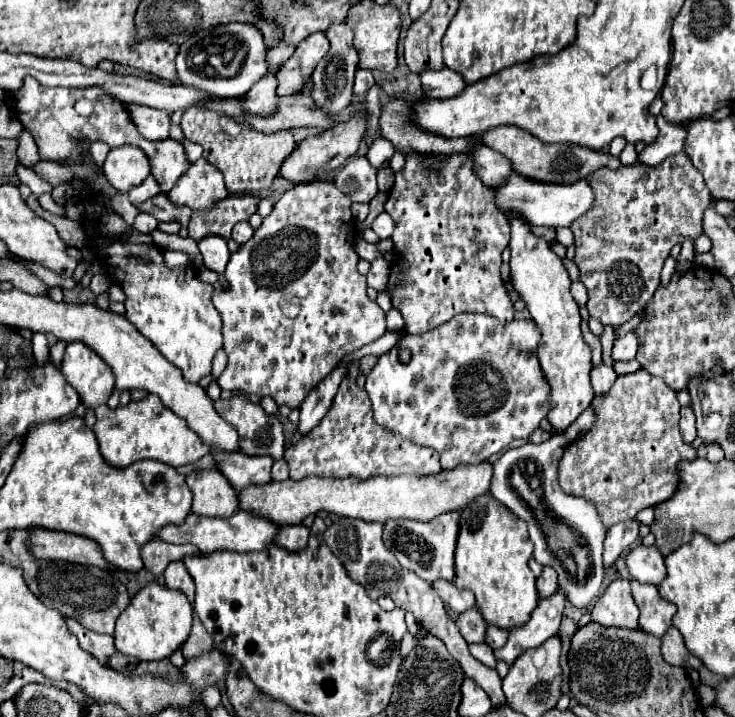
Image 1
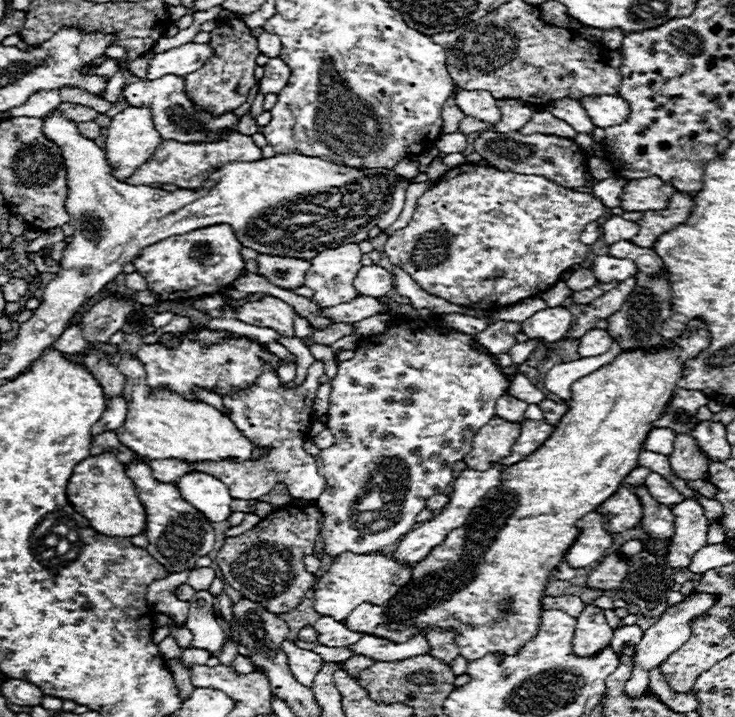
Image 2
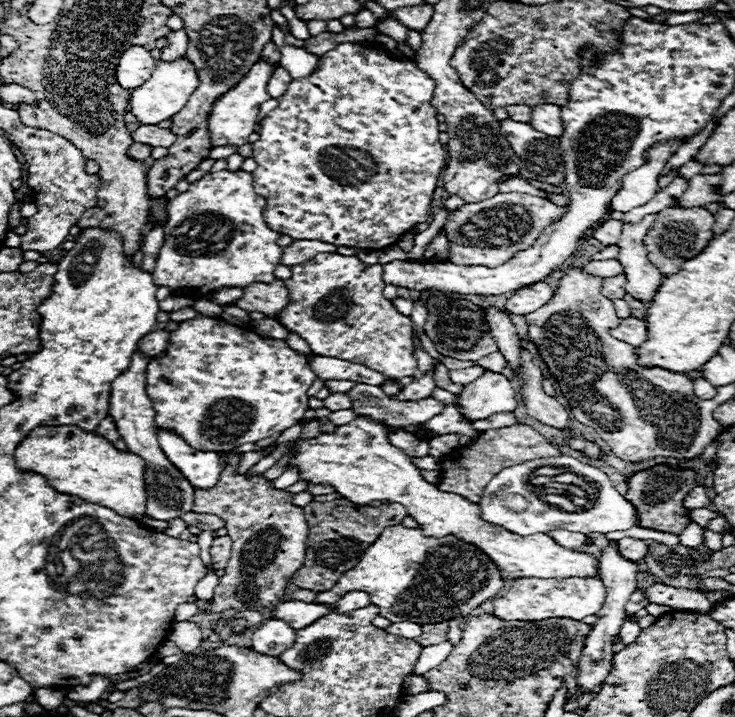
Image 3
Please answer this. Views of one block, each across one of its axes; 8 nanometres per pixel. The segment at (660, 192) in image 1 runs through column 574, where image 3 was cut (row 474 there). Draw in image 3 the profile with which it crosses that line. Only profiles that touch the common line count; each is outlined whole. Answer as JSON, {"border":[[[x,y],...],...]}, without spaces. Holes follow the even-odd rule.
{"border":[[[234,454],[228,460],[220,460],[224,470],[220,472],[220,482],[216,482],[212,490],[196,488],[194,512],[222,518],[228,536],[234,540],[232,556],[214,590],[214,598],[202,604],[202,612],[206,614],[218,614],[230,608],[244,610],[278,604],[286,594],[292,574],[304,564],[308,520],[304,518],[302,508],[292,504],[294,494],[274,488],[272,480],[266,480],[262,474],[250,478],[238,474],[236,466],[240,458],[242,454]]]}

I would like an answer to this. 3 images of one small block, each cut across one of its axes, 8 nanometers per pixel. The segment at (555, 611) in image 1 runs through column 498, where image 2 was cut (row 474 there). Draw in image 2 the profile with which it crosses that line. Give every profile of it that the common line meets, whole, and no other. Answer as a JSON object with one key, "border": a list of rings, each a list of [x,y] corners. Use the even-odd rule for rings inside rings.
{"border":[[[650,472],[648,478],[646,478],[646,488],[650,492],[650,496],[654,496],[658,502],[666,504],[666,506],[672,506],[672,504],[678,504],[684,500],[684,496],[674,488],[670,486],[670,482],[666,482],[660,474],[656,472]]]}

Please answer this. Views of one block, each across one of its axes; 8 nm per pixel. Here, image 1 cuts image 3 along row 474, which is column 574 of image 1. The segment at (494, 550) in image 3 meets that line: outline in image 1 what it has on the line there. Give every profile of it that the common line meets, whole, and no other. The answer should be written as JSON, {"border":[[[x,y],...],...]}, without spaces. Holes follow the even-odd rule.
{"border":[[[510,216],[512,240],[510,240],[510,268],[512,286],[532,314],[532,320],[542,330],[538,348],[540,366],[546,382],[550,384],[550,412],[548,420],[554,432],[564,432],[592,402],[594,390],[590,384],[590,348],[582,340],[578,304],[570,294],[570,276],[562,266],[562,260],[548,248],[548,242],[534,236],[522,220]]]}

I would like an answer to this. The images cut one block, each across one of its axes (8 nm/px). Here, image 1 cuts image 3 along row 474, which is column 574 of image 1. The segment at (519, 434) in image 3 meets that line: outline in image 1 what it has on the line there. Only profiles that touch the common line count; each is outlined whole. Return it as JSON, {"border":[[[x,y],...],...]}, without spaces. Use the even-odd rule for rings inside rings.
{"border":[[[644,368],[628,376],[618,376],[614,386],[606,394],[598,394],[592,400],[592,408],[596,412],[596,422],[582,438],[574,440],[564,450],[558,472],[560,486],[572,496],[588,496],[588,500],[592,500],[600,508],[600,516],[604,516],[604,522],[612,526],[632,520],[640,510],[668,500],[678,488],[678,462],[692,460],[698,456],[698,452],[690,444],[684,444],[680,438],[680,404],[676,392],[668,388],[664,380],[644,372]]]}

